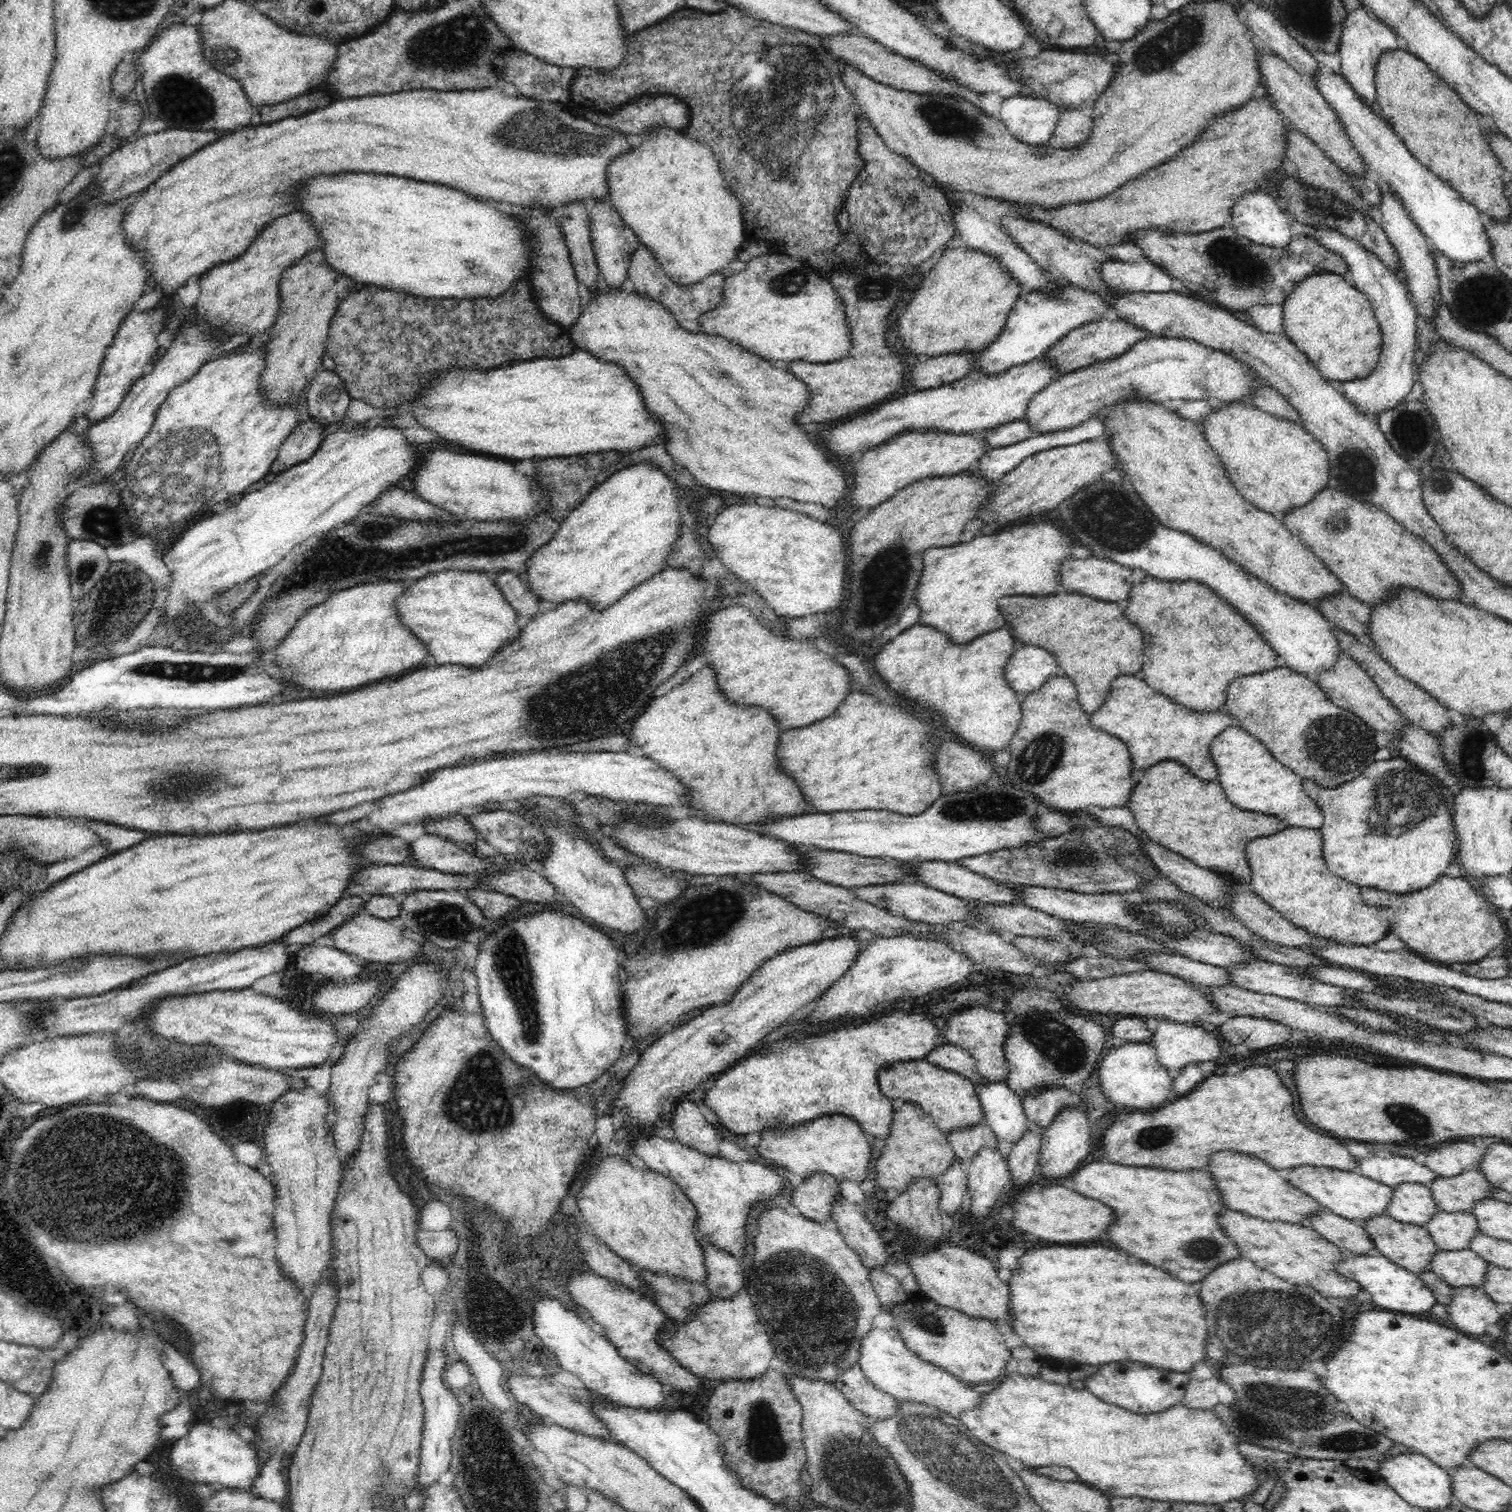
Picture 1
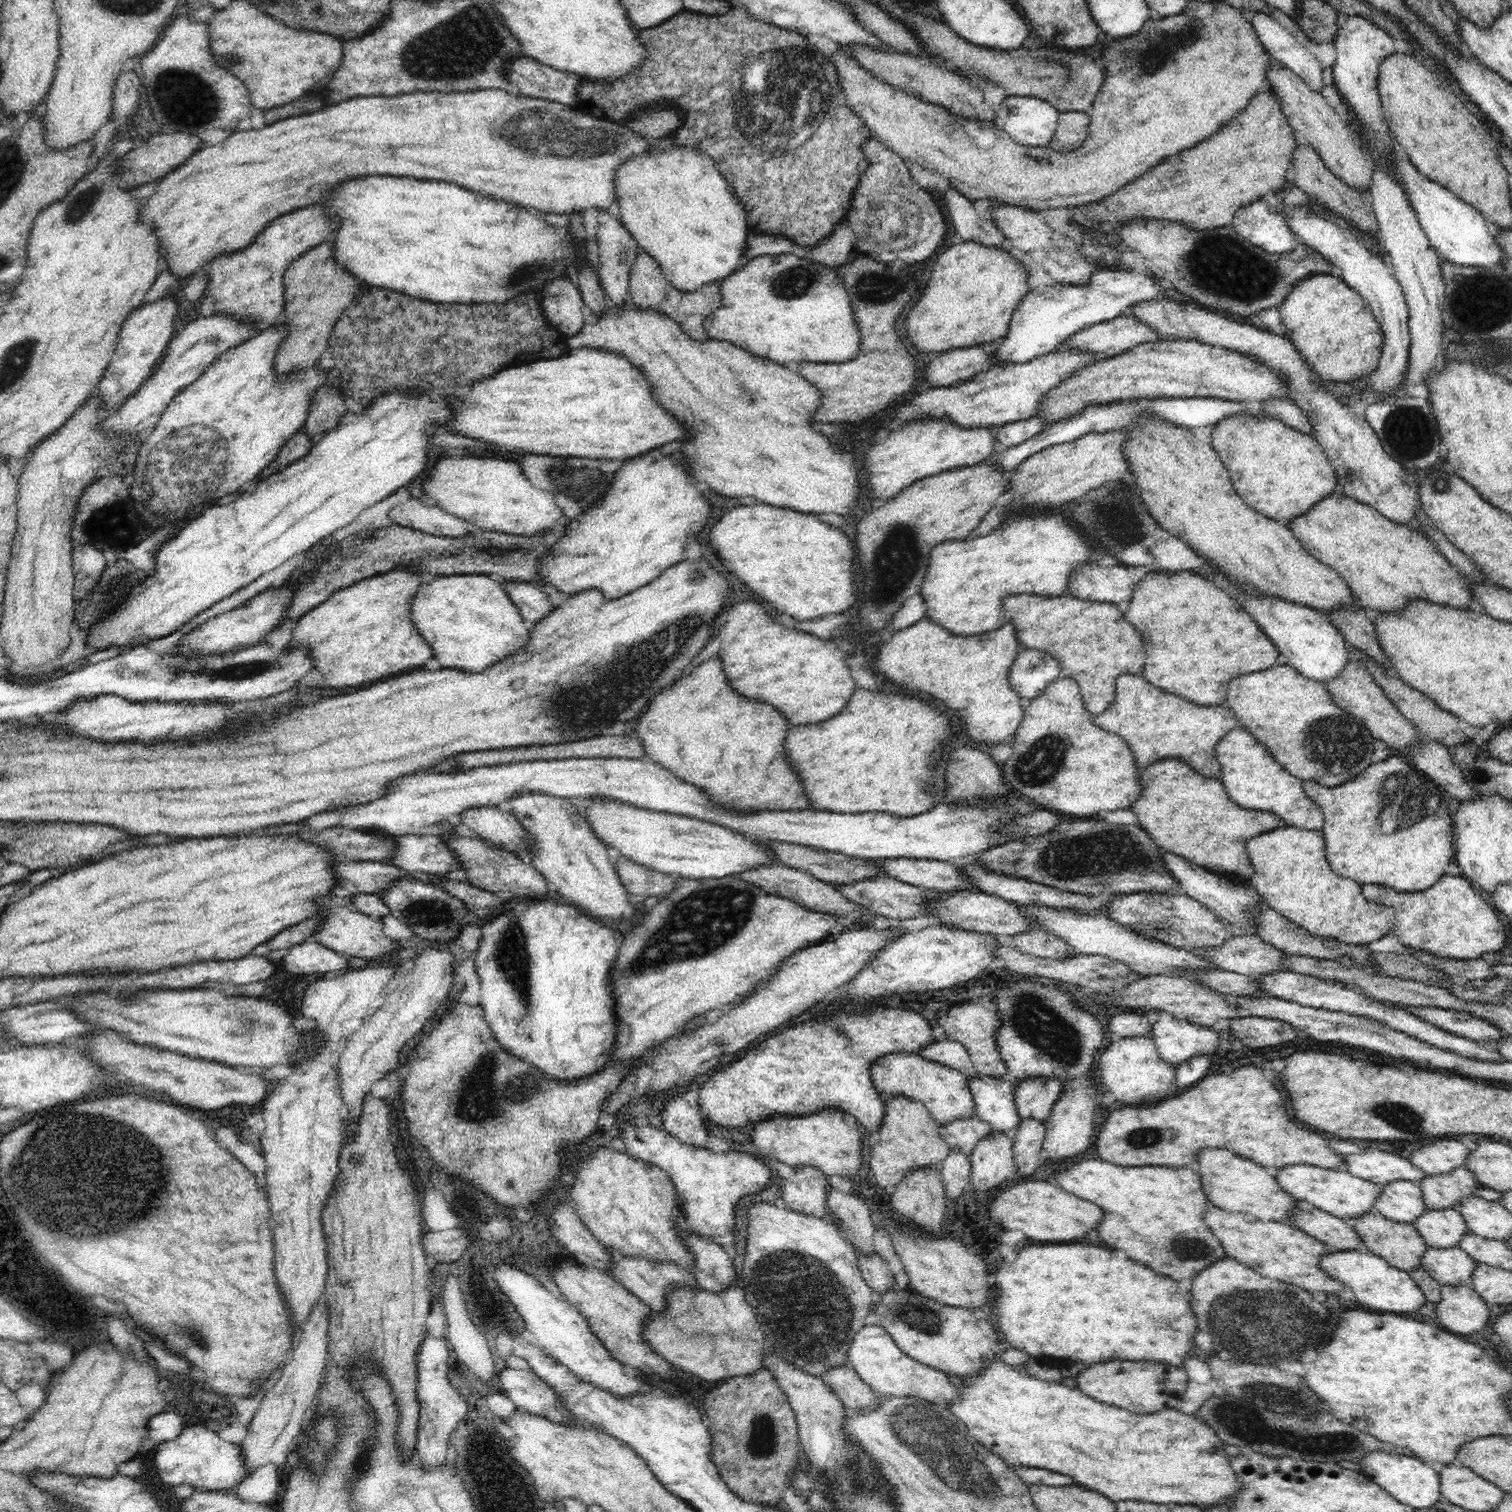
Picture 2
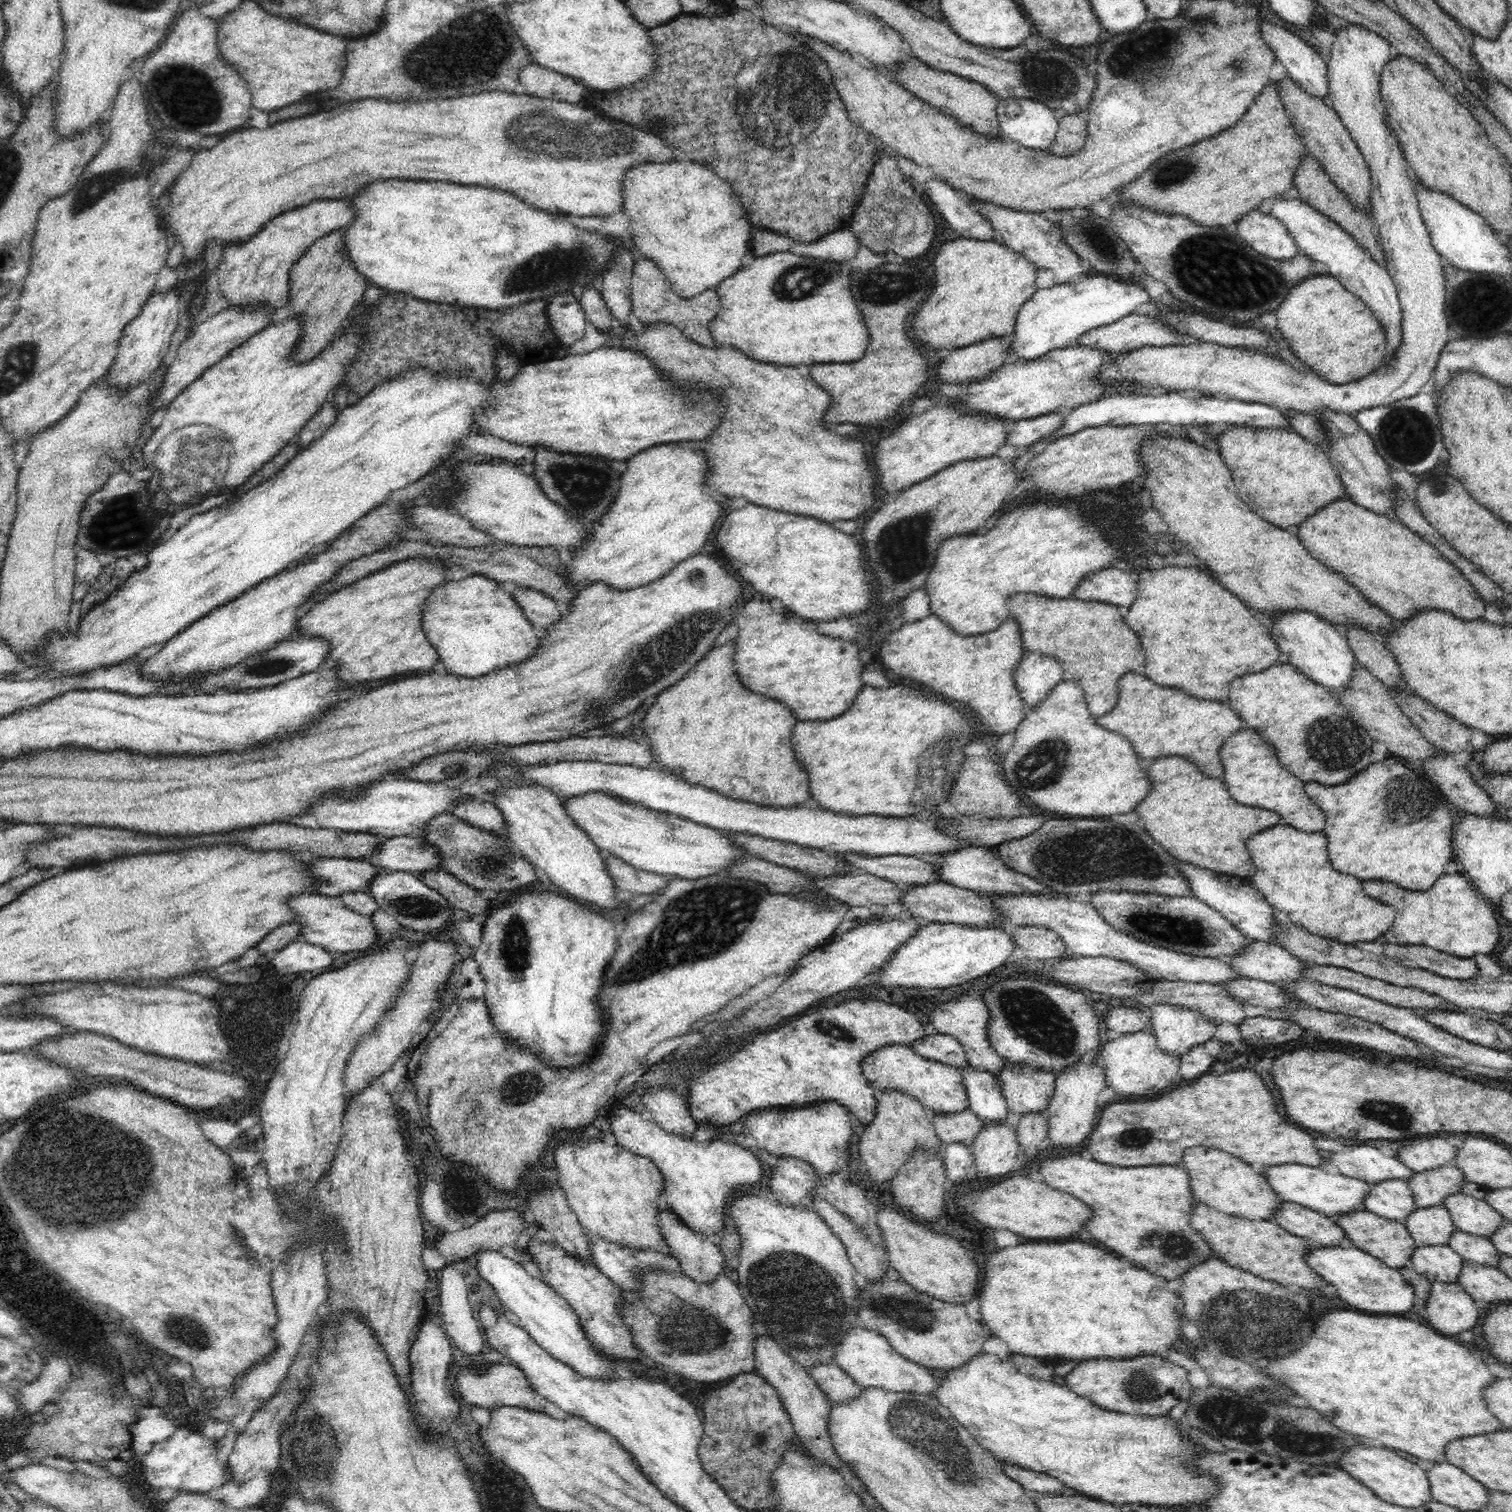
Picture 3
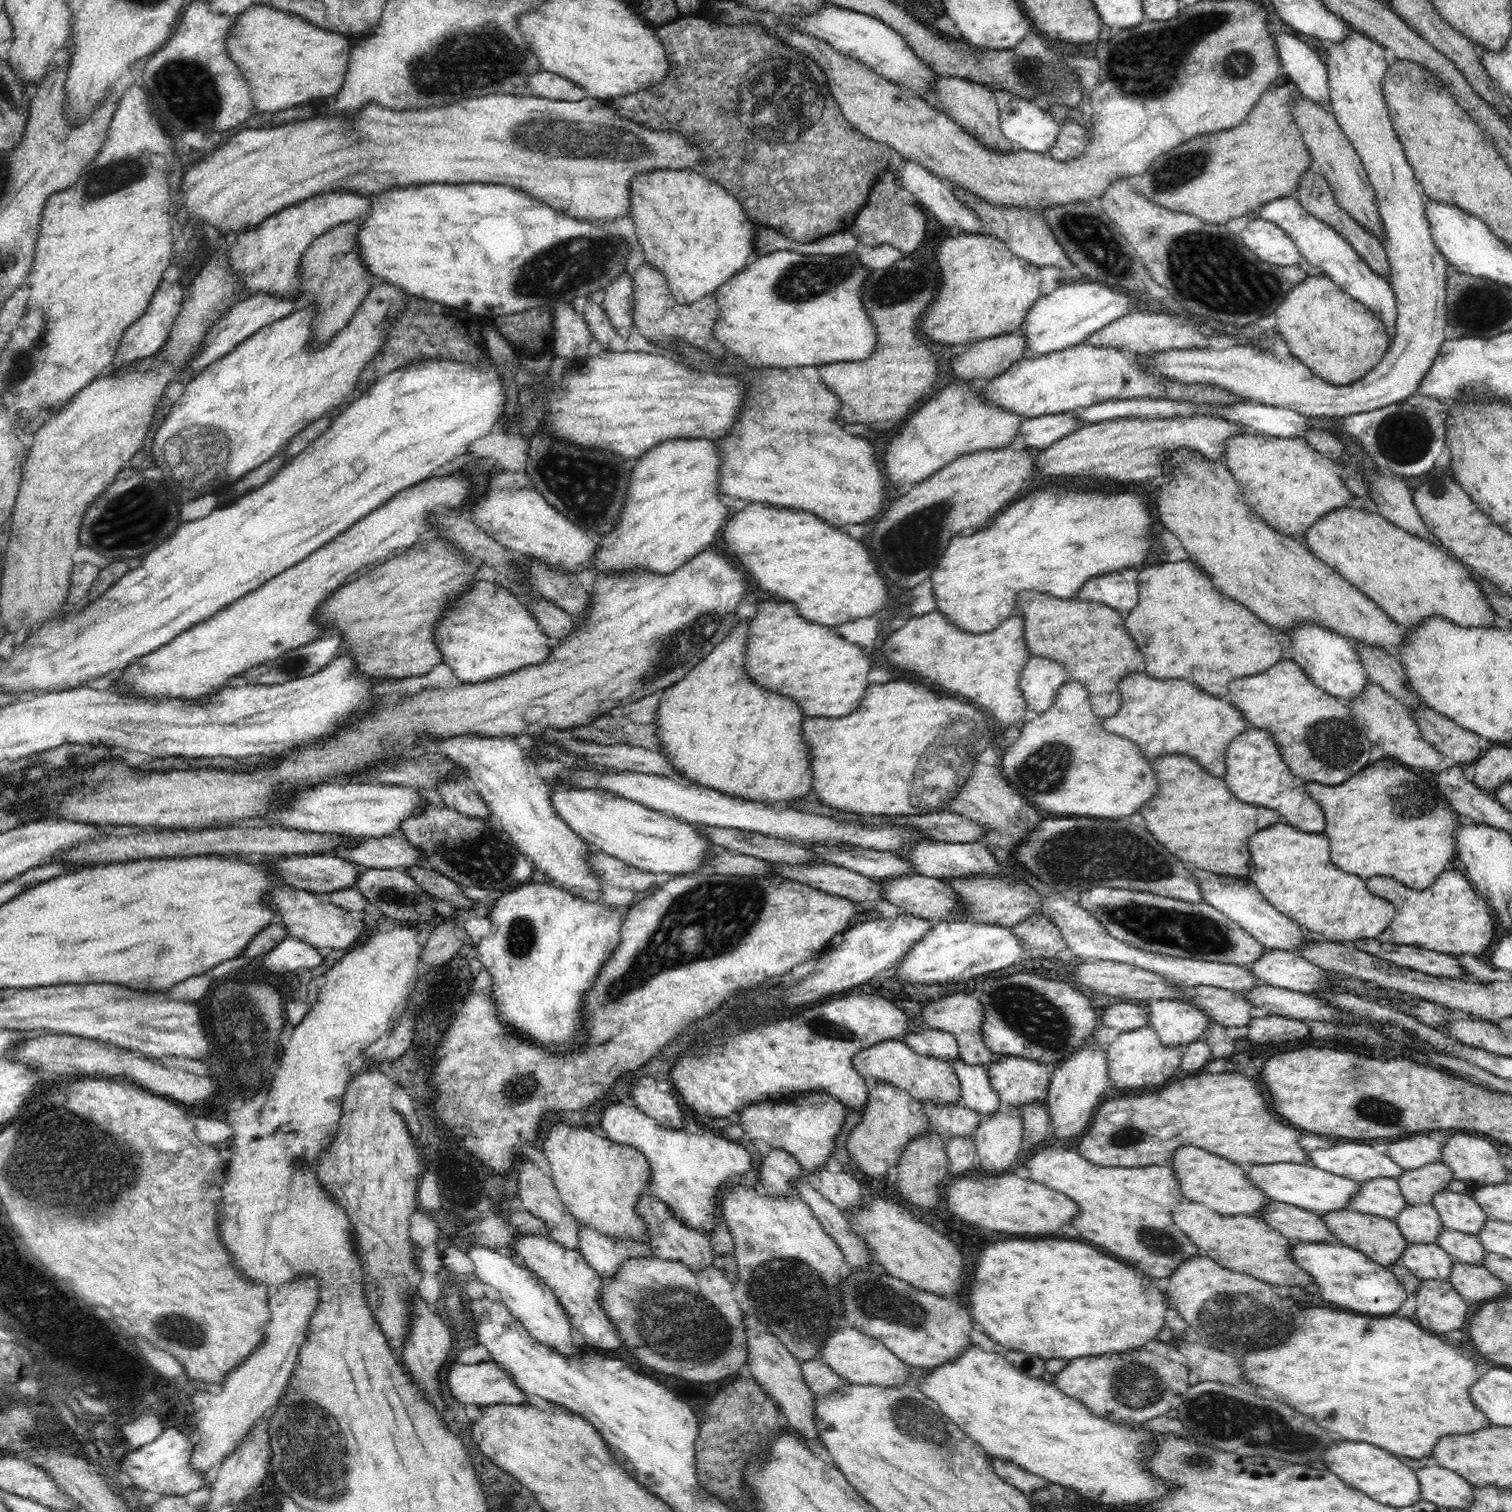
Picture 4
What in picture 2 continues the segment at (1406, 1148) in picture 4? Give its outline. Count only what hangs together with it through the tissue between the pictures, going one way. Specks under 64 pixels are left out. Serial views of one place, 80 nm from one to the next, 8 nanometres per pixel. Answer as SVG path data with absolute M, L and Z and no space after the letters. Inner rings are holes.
M1457 1138L1436 1139L1421 1143L1407 1159L1422 1172L1437 1175L1448 1174L1456 1167L1464 1167L1468 1155L1469 1149Z

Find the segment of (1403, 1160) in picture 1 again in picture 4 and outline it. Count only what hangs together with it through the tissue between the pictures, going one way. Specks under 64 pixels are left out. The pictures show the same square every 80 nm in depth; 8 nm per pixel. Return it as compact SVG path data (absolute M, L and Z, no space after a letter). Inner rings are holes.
M1338 1140L1336 1146L1324 1150L1324 1148L1316 1148L1312 1150L1309 1156L1310 1164L1344 1178L1358 1181L1360 1183L1366 1182L1368 1179L1373 1178L1398 1178L1399 1174L1404 1172L1387 1154L1382 1155L1378 1153L1372 1146L1366 1144L1354 1144L1352 1142L1344 1142Z

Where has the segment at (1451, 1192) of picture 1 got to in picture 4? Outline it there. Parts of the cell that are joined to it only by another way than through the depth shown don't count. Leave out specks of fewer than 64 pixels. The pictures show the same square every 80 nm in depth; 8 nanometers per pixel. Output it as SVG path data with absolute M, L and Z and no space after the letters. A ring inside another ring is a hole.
M1431 1162L1414 1170L1399 1174L1400 1194L1409 1205L1431 1205L1432 1197L1446 1191L1452 1179L1452 1170L1445 1164Z

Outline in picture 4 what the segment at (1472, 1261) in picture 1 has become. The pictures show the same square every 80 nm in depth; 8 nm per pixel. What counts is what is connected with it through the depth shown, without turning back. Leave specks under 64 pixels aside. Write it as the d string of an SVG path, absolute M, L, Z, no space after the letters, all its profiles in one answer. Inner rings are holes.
M1408 1243L1397 1260L1422 1281L1446 1281L1454 1261L1436 1243Z

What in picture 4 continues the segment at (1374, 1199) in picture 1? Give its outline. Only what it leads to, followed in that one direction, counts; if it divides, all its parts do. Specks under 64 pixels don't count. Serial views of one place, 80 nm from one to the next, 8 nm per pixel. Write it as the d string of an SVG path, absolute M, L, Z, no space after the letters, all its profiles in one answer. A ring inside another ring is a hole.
M1286 1162L1246 1166L1245 1176L1260 1190L1275 1202L1299 1207L1316 1214L1328 1214L1336 1210L1349 1208L1348 1202L1360 1188L1361 1183L1341 1176L1336 1176L1325 1170L1320 1170L1311 1164L1292 1164Z

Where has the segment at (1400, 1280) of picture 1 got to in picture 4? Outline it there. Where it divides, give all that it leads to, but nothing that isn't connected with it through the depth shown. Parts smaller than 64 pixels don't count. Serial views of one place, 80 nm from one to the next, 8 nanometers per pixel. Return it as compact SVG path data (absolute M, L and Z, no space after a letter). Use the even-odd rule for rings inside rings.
M1325 1242L1292 1243L1289 1257L1312 1277L1317 1287L1318 1297L1326 1302L1332 1302L1338 1308L1344 1308L1356 1314L1392 1315L1407 1298L1404 1287L1388 1267L1376 1264L1358 1250L1346 1245Z

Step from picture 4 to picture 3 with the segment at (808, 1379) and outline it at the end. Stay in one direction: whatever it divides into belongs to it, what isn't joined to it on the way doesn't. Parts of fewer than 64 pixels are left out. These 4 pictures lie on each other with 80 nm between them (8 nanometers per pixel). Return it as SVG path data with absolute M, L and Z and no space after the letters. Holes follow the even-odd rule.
M820 1363L808 1370L820 1390L835 1404L848 1402L862 1394L862 1387L854 1382L850 1374L836 1364Z

